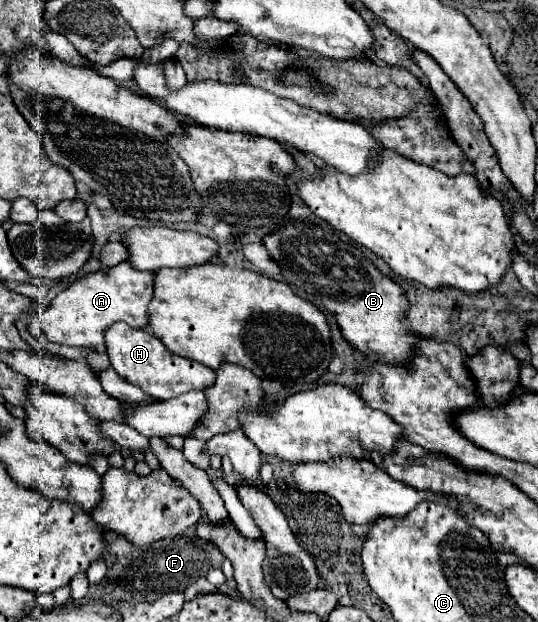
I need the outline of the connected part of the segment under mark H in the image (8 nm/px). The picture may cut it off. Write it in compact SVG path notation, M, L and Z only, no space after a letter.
M116 322L106 330L106 348L112 368L156 400L170 400L172 396L180 396L190 390L206 390L216 380L216 372L212 368L168 352L168 348L150 330L130 328L124 322Z

